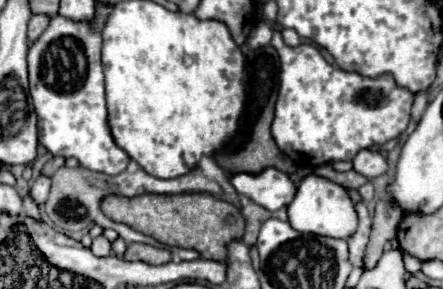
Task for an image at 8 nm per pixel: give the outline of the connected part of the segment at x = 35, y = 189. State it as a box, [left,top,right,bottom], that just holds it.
[30,174,50,204]

